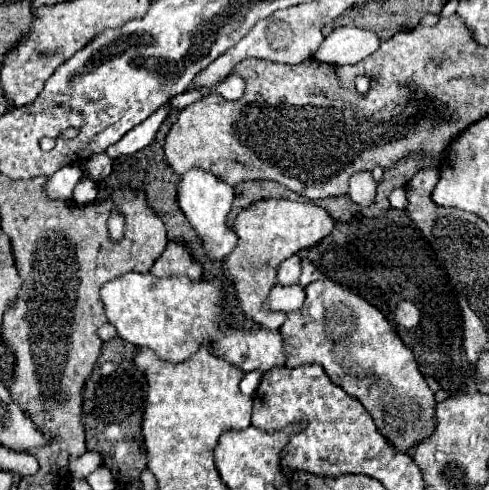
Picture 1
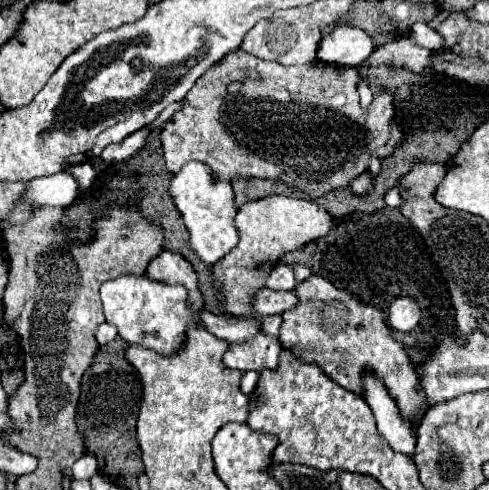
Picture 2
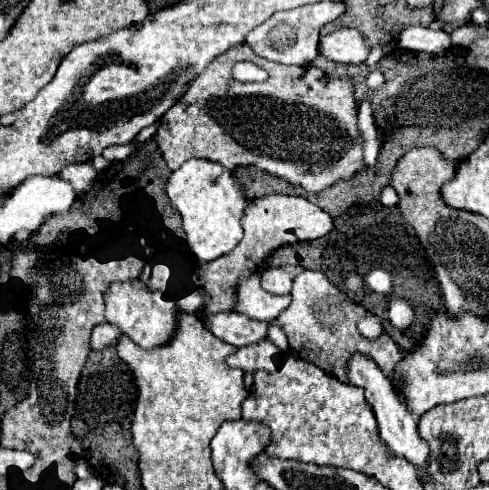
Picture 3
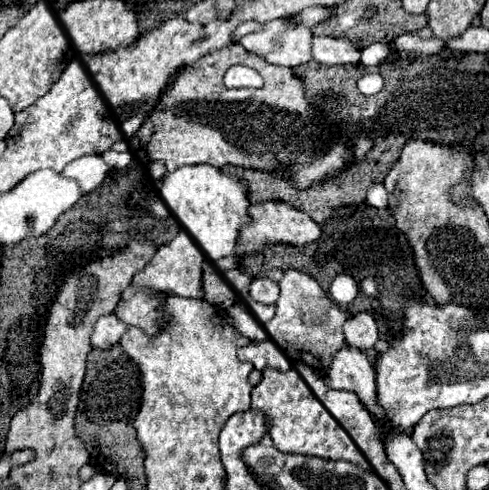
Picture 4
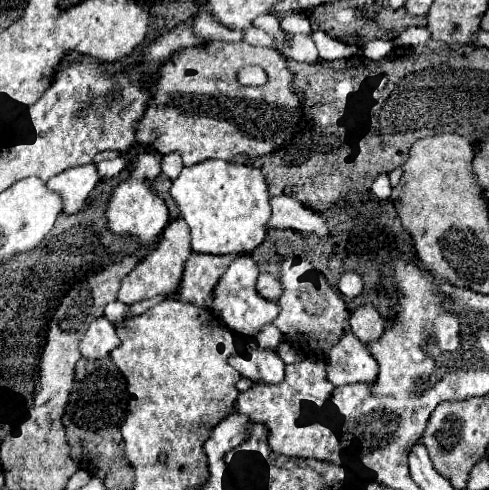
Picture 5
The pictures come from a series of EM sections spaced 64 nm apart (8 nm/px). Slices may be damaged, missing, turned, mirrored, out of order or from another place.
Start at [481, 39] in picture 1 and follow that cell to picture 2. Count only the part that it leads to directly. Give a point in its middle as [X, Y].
[484, 12]

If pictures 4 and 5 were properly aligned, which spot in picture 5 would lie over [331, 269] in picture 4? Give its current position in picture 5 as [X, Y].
[340, 263]

